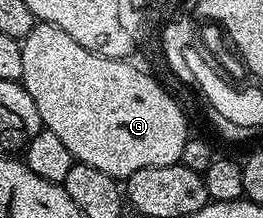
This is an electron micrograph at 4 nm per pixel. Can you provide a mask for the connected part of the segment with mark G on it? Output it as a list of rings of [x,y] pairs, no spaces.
[[[36,24],[34,31],[28,37],[23,38],[22,42],[23,54],[21,59],[24,63],[25,71],[23,72],[21,84],[23,88],[29,91],[33,103],[37,103],[37,115],[43,120],[43,128],[53,131],[53,135],[57,135],[57,139],[61,139],[61,143],[65,143],[65,147],[69,147],[72,158],[78,164],[97,167],[97,171],[105,171],[105,175],[116,179],[129,178],[145,167],[165,167],[166,165],[180,164],[181,151],[185,151],[185,143],[189,136],[187,117],[183,114],[182,107],[167,94],[167,89],[161,82],[154,81],[145,70],[138,69],[135,65],[130,65],[132,63],[130,60],[117,57],[102,57],[93,51],[85,51],[85,47],[81,47],[81,43],[77,43],[77,39],[69,39],[69,35],[65,35],[65,31],[61,31],[55,25]]]

